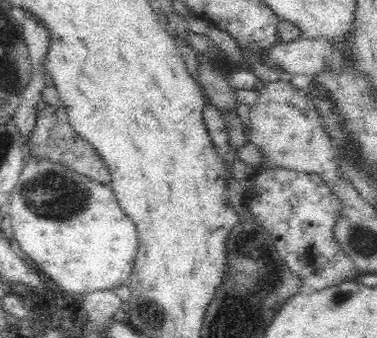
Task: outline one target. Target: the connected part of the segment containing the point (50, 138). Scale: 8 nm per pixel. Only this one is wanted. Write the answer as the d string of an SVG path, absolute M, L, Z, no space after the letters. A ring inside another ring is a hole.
M48 105L44 109L36 112L36 121L26 139L26 147L30 155L37 160L49 160L54 164L60 163L61 166L77 172L96 183L111 183L111 175L105 167L105 162L99 157L95 148L85 141L69 125L68 113L63 105Z

